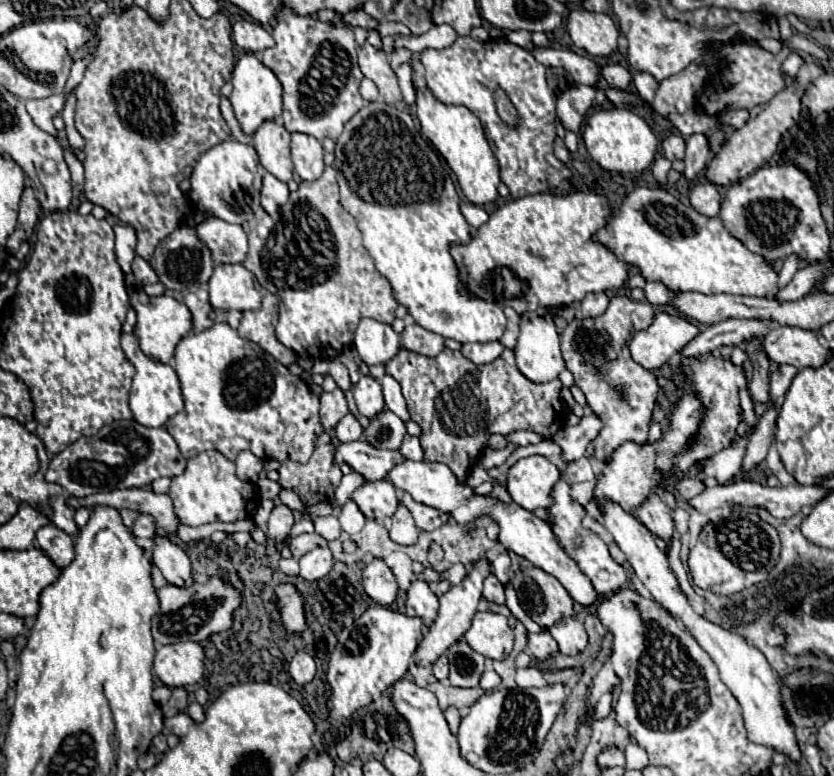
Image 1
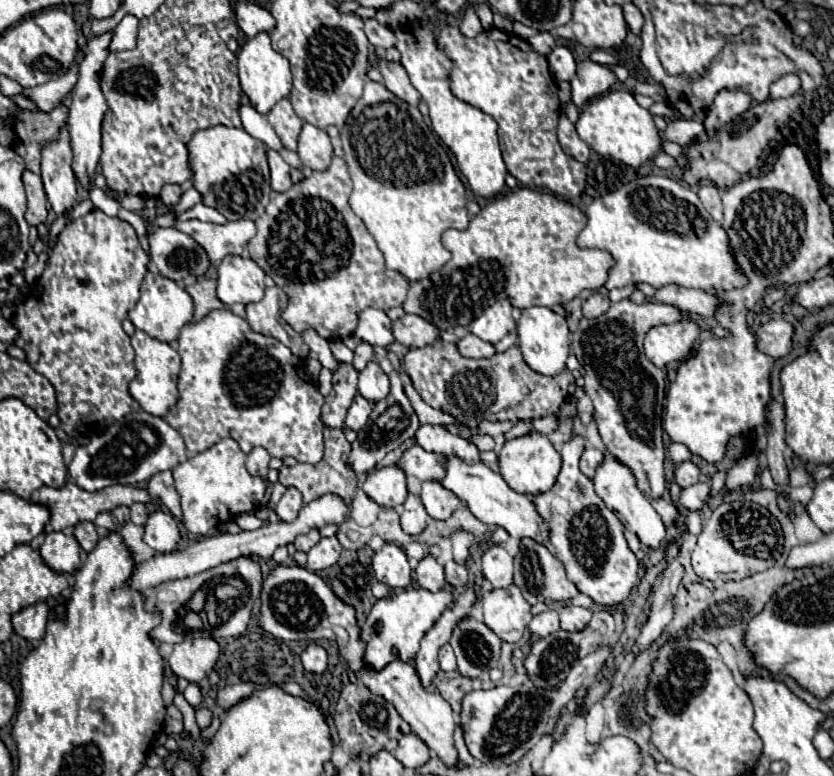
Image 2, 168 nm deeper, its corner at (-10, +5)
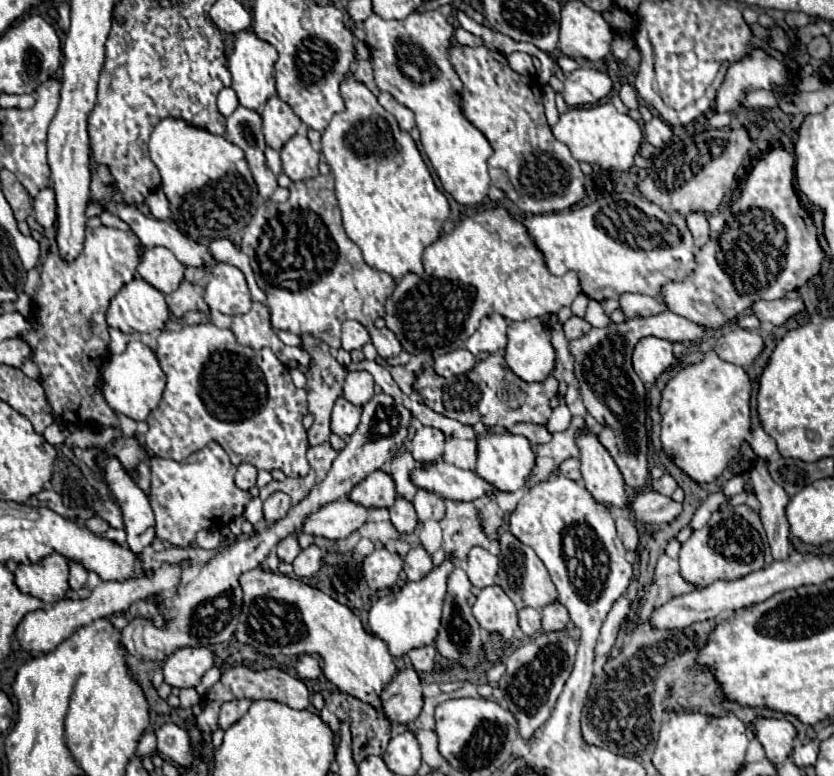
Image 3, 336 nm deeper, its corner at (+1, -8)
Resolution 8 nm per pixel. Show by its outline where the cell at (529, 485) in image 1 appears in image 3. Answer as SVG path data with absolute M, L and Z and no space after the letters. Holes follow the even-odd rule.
M489 428L485 434L479 434L475 442L477 442L477 474L483 480L493 484L501 492L515 492L527 482L535 466L535 454L525 436L517 436L517 434L511 436L509 432L497 434Z

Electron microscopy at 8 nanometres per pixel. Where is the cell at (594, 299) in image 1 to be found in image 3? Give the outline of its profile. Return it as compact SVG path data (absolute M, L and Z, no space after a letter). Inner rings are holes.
M571 316L565 324L563 324L563 332L565 332L565 338L571 342L575 338L581 338L583 334L587 334L591 330L591 326L579 318L579 316Z

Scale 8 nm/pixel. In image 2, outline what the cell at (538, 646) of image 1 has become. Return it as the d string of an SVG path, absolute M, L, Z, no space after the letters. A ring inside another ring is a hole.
M544 611L540 615L536 615L530 625L528 625L530 633L536 635L536 637L548 637L552 635L556 629L560 629L560 619L558 619L558 611Z

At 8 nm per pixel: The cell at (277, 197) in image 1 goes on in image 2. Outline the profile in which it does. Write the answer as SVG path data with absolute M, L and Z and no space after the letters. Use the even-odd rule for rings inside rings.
M268 149L268 163L270 163L270 171L272 171L272 189L280 191L280 193L288 191L294 185L290 179L290 165L274 149Z

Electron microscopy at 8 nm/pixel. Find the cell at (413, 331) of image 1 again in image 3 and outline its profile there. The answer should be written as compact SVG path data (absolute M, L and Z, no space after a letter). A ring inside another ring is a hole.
M371 328L369 336L371 336L371 342L377 348L381 358L397 356L401 352L401 344L399 344L397 336L391 330L387 330L387 328Z

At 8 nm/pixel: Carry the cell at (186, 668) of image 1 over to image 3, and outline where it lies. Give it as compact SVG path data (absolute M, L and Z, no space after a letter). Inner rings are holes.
M205 646L179 648L163 664L165 682L177 688L195 688L203 674L213 666L213 658L213 652Z

